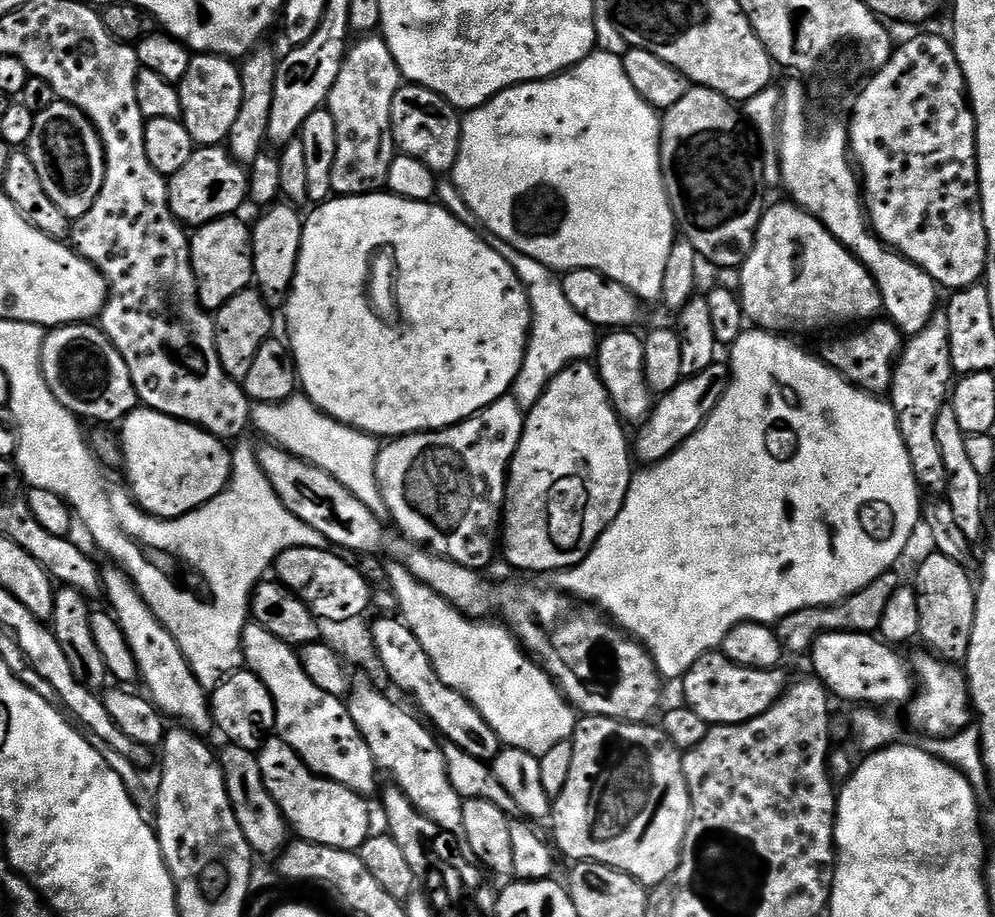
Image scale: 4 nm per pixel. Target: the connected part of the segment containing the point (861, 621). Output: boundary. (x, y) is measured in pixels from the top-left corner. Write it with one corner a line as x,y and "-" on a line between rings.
893,570
874,578
870,586
858,590
841,604
834,604
830,608
807,608
798,610
794,614
786,614
786,618
776,621
774,631
781,649
788,652
807,653
819,636
827,632
866,632
869,634
879,633
882,613
886,611
886,605
890,598
902,586
899,571

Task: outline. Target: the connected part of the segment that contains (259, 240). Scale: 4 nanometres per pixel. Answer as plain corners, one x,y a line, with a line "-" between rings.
276,202
265,207
259,213
261,216
257,218
256,224
251,225
254,284
270,306
283,305
287,301
288,291
292,288
305,221
302,212
300,216
300,211
301,209
291,202

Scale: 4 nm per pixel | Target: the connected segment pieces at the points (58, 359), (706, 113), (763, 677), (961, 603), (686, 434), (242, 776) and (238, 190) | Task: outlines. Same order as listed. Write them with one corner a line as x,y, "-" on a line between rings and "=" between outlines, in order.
91,323
65,324
51,329
44,337
40,369
54,398
81,421
97,420
100,426
115,425
138,406
134,382
130,370
126,370
126,362
122,362
122,354
=
692,86
683,98
663,113
660,125
660,165
664,175
664,189
679,235
688,240
690,246
694,246
701,261
709,260
720,268
732,270
739,269
750,254
756,241
760,216
766,207
765,193
762,191
762,160
754,144
752,149
748,141
749,133
740,129
740,120
742,124
741,113
733,101
709,88
=
723,651
708,652
702,658
698,658
694,662
692,669
682,677
682,685
684,684
683,703
692,708
694,714
698,714
698,718
702,718
710,726
717,724
745,724
762,714
766,714
766,710
770,710
770,706
774,706
779,702
784,694
784,689
790,683
790,677
782,669
783,667
780,666
775,668
738,666
734,662
727,660
=
935,550
916,568
916,601
918,602
919,639
924,640
923,647
934,656
949,662
962,662
968,657
970,650
970,630
974,630
974,610
976,609
976,584
969,569
962,567
954,558
946,558
946,554
=
723,363
711,364
702,374
694,374
681,380
674,390
663,393
653,403
652,412
647,420
639,425
634,432
634,456
641,465
651,466
660,460
664,460
690,438
690,434
697,432
704,424
704,419
712,413
714,406
724,396
724,391
728,389
730,372
=
231,743
225,747
219,749
218,759
224,772
230,802
234,806
234,818
238,818
238,826
242,826
242,834
257,857
272,855
275,857
285,847
290,829
287,820
280,812
280,807
266,790
262,770
256,761
257,753
=
224,146
197,147
190,154
190,162
178,174
167,177
167,182
170,210
185,226
209,224
223,216
237,215
249,199
249,169
239,164

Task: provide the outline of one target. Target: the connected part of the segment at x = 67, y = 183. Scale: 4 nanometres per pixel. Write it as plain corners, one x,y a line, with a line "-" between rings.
61,99
52,103
56,104
48,104
36,112
34,130
30,130
26,151
54,206
58,206
58,210
62,210
69,221
75,222
87,214
90,206
94,206
102,190
104,147
96,128
88,116
82,114
82,110

